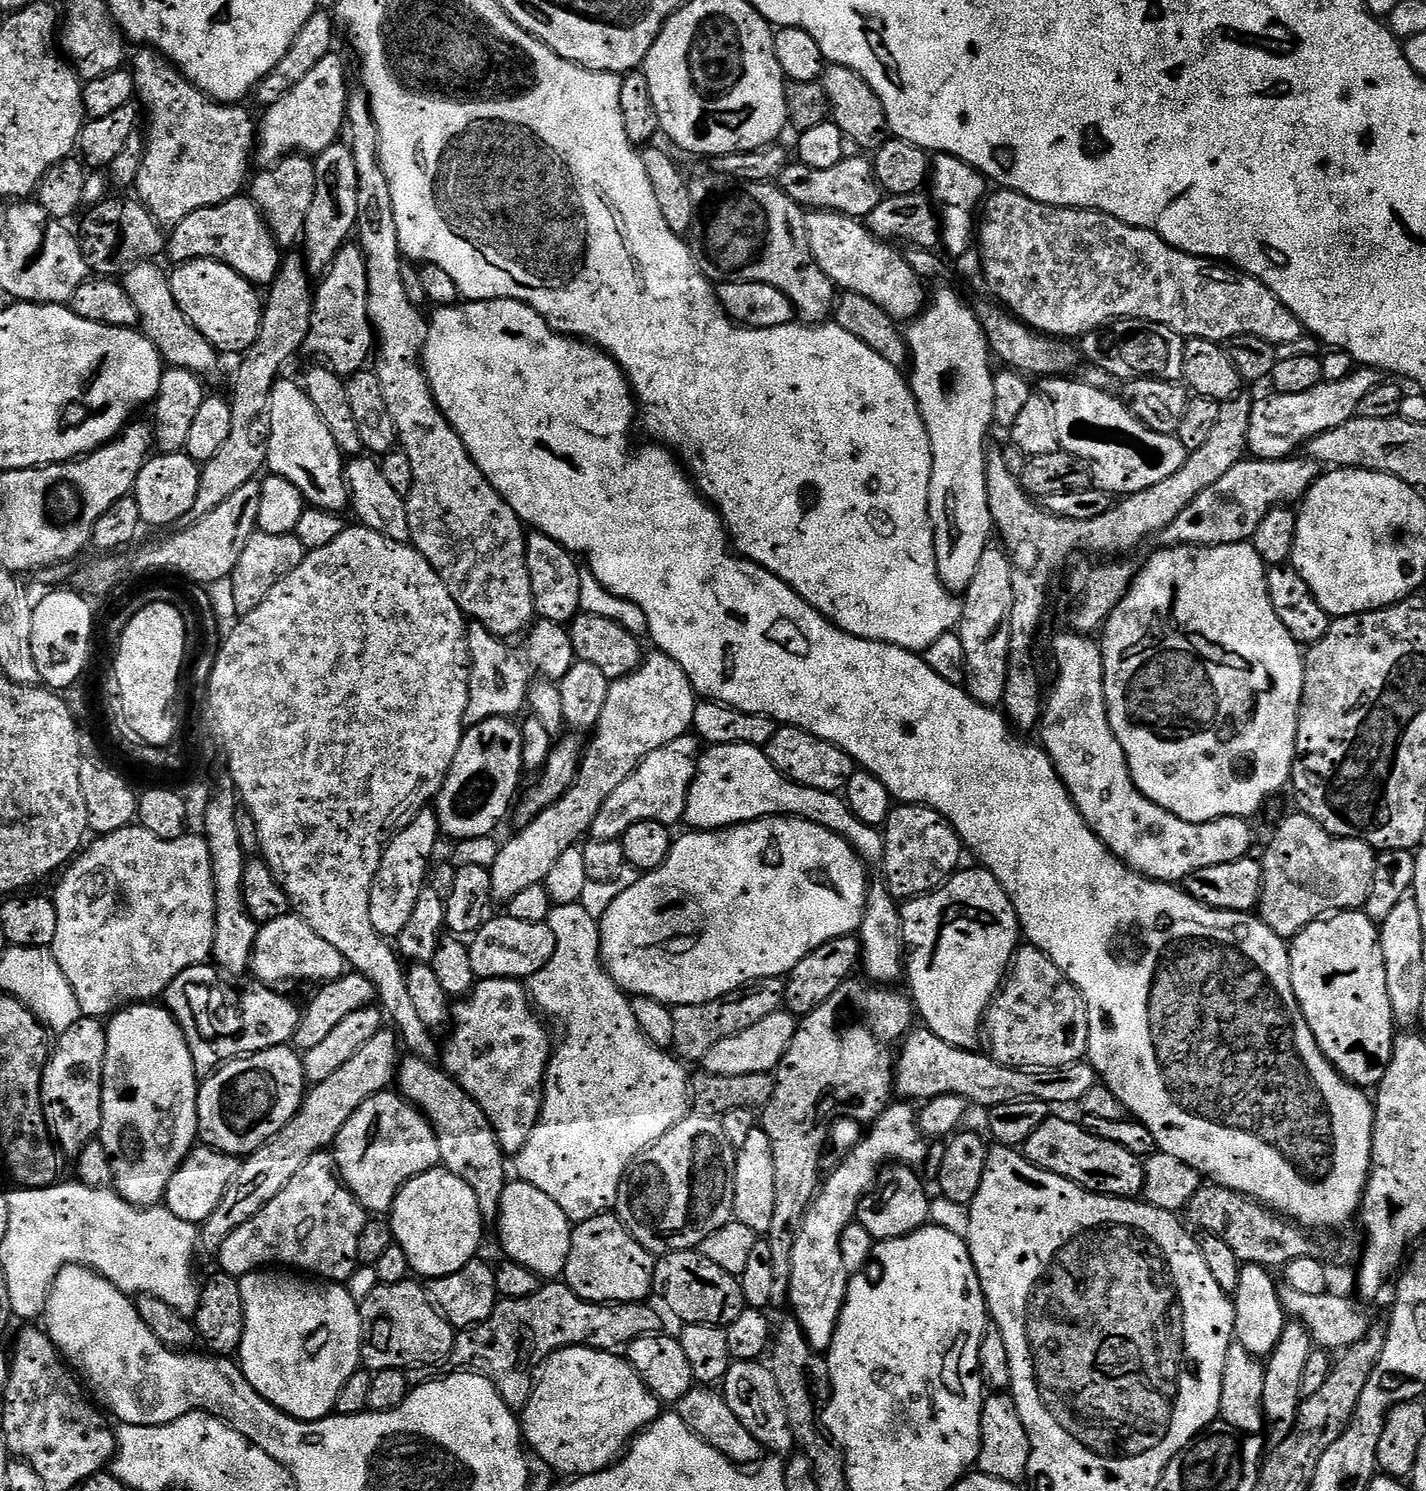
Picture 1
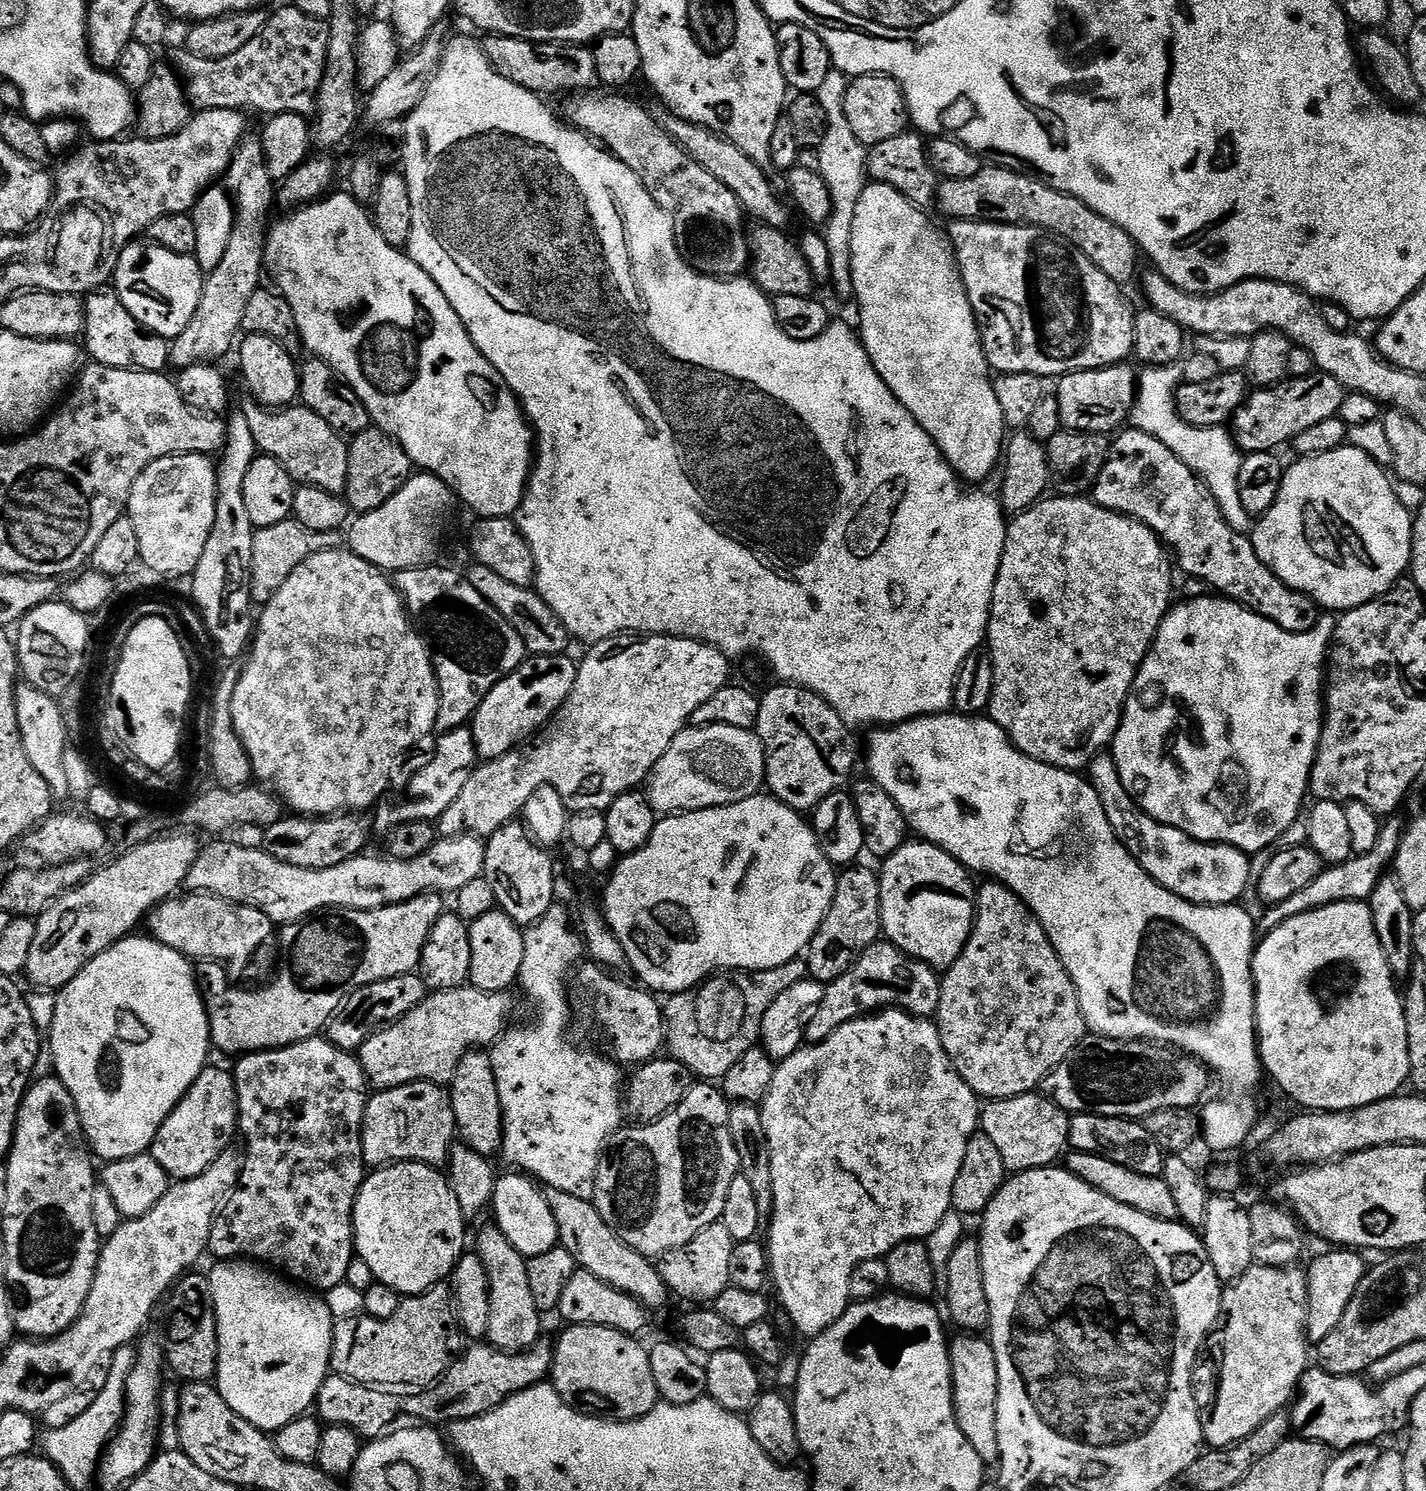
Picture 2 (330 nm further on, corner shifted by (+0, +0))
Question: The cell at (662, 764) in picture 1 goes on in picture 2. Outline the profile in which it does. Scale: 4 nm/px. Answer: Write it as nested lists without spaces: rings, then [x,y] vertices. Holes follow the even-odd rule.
[[[711,724],[681,730],[648,772],[642,792],[653,812],[666,817],[742,802],[757,795],[764,783],[764,747],[755,731]]]

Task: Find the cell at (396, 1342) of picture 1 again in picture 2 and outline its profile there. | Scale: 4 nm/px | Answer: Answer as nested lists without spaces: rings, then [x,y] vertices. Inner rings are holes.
[[[444,1282],[417,1296],[401,1299],[394,1318],[379,1320],[357,1314],[337,1319],[335,1326],[331,1371],[355,1384],[409,1384],[416,1388],[412,1390],[423,1390],[435,1384],[462,1351],[452,1289]]]

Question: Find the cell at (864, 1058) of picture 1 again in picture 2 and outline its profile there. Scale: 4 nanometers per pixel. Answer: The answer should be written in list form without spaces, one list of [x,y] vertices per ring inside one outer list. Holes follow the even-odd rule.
[[[887,942],[871,944],[854,962],[846,974],[833,980],[824,990],[822,1002],[804,1021],[804,1038],[817,1044],[846,1022],[879,1012],[886,1008],[900,1008],[912,1016],[932,1018],[936,1015],[941,977],[921,960],[911,959],[906,953]]]

